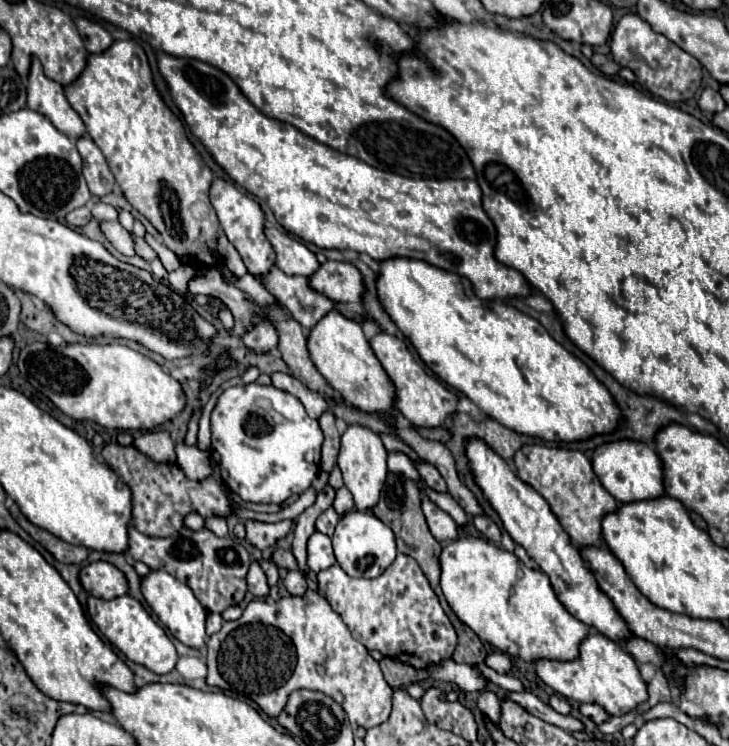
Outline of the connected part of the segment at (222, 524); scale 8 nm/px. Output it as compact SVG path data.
M212 517L212 519L206 519L206 529L210 529L214 535L218 537L226 537L228 535L228 527L226 527L226 519L222 517Z

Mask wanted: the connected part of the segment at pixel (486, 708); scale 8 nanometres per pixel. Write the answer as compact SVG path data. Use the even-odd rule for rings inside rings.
M484 689L478 697L478 709L482 709L484 715L488 715L496 725L498 725L498 717L500 717L500 699L496 697L496 693Z

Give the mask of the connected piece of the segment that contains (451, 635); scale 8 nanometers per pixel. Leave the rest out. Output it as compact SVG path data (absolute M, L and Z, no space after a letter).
M398 553L396 561L376 579L354 579L334 563L330 569L318 573L318 587L332 609L342 617L352 637L366 649L376 649L384 657L398 659L416 669L426 669L444 657L452 657L458 641L456 631L412 557Z

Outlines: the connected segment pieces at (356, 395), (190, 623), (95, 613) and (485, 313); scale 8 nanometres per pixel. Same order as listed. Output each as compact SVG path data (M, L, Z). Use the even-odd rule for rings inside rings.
M332 309L314 325L314 329L310 329L306 347L320 375L352 407L366 413L384 413L384 415L394 415L394 417L398 415L398 411L394 409L394 385L390 383L386 371L376 359L358 321L348 319L340 311Z
M150 571L144 579L140 579L140 589L142 595L146 599L146 603L150 605L150 609L158 615L160 623L184 645L190 647L204 647L206 645L206 609L198 603L198 599L194 597L192 589L184 583L180 583L178 579L174 579L170 573L166 571Z
M122 595L122 597L110 599L110 601L88 597L88 609L86 611L88 611L92 623L98 627L98 631L118 651L122 651L130 661L134 661L138 665L144 665L146 669L150 669L158 675L170 673L176 667L178 655L176 655L176 649L174 649L172 641L168 639L164 629L150 617L150 613L140 605L140 601L136 601L134 597Z
M390 257L378 263L380 271L376 277L376 291L382 309L410 339L432 373L446 385L464 393L488 417L508 429L546 441L588 439L594 433L610 433L618 427L622 415L608 389L580 359L556 343L536 319L500 301L478 299L466 277L438 269L426 261Z

